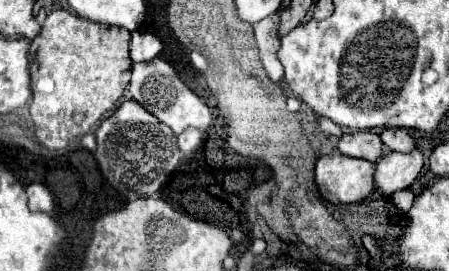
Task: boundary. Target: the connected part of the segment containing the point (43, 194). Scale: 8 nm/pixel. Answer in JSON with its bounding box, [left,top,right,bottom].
[26,182,56,212]

